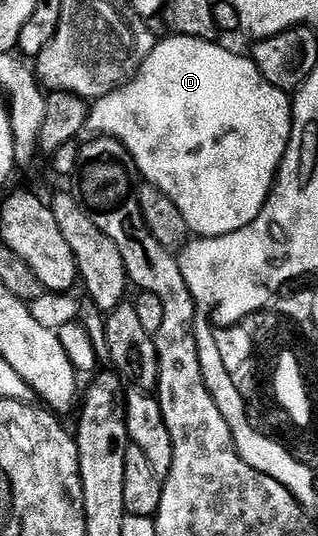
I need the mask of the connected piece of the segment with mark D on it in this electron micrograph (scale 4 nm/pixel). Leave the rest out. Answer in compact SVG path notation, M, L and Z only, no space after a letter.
M166 35L163 38L155 49L153 46L147 52L138 72L126 84L121 85L119 89L114 89L108 95L97 98L90 105L86 129L89 132L92 131L91 134L94 137L111 137L119 141L132 155L135 170L149 184L160 187L160 191L164 191L164 195L168 195L168 199L172 199L172 203L180 207L180 215L184 215L184 223L188 223L191 234L198 237L219 237L228 235L232 231L240 231L240 227L252 223L252 219L260 215L264 203L270 198L270 191L274 187L274 178L278 176L278 169L282 166L282 160L290 142L290 132L294 126L294 106L291 94L286 93L283 89L272 87L272 83L268 83L264 75L260 75L256 63L249 56L241 57L240 54L218 45L217 40L205 41L199 37L177 35Z

